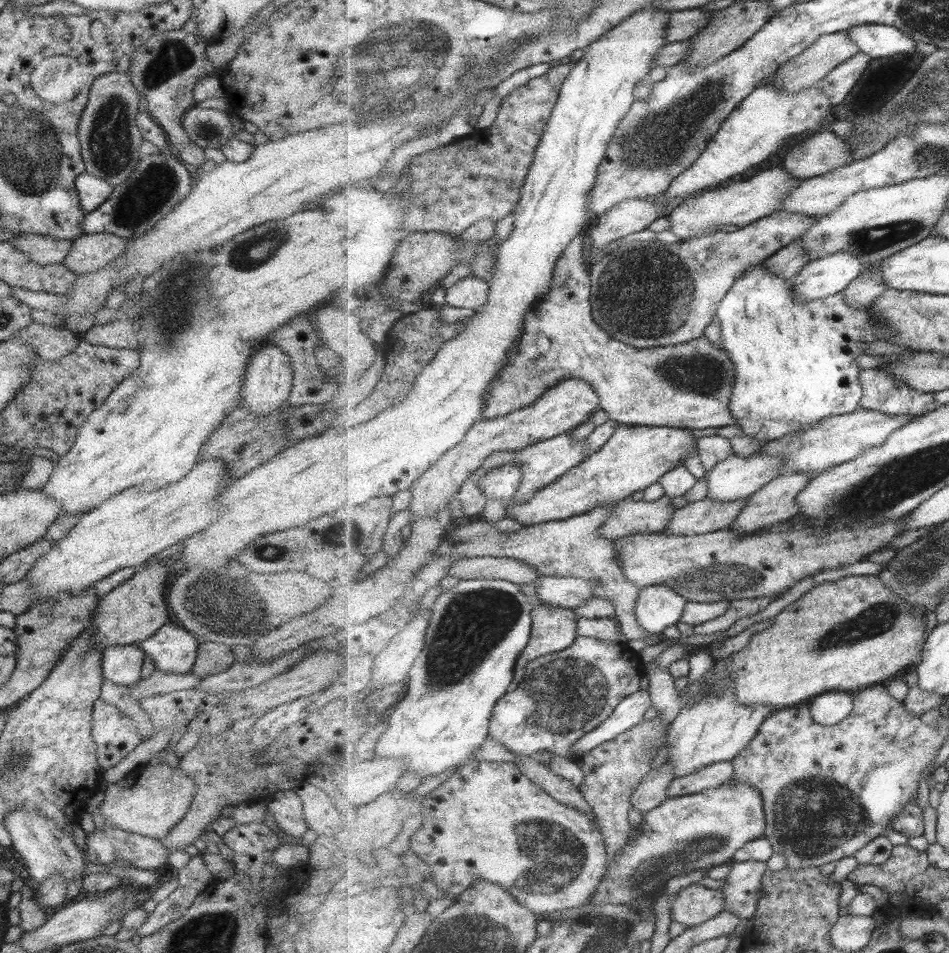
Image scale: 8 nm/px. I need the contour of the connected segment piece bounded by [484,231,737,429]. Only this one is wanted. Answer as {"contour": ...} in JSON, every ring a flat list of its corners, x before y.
{"contour":[[588,231,582,232,576,240,572,240,572,244,566,248,566,252,562,254,562,258,560,258,560,262,558,262,558,266,556,266,554,282,552,282,550,292,544,294,544,296,540,298,540,302,534,306,534,310,530,310,530,313,526,316,526,325,524,326,526,332,521,338,519,353,517,356,514,356,514,358,509,360,504,374,501,374,501,376,491,385,491,388,488,389,488,405,485,407,484,420,492,420,519,412,520,410,538,402,545,392,548,392,551,388,558,387,565,379,578,378,589,383,594,389,596,389,596,392,598,392,601,399,601,408,610,414,612,421,620,423,620,426,672,426,672,428,704,429,736,425,737,421,732,413,731,403,734,388,737,384,737,367,734,365,730,354,722,348,722,345,714,346,714,344,704,336,699,340,672,347,638,349,630,344,619,342,616,338,606,332,602,326,600,326,599,321,595,320,593,302,591,299,593,295,593,278,591,277,591,267,589,264,586,264,588,240]]}

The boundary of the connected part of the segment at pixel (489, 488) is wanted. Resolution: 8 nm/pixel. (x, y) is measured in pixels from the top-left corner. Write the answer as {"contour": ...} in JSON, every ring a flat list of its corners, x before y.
{"contour":[[512,463,495,468,479,480,479,485,487,498,501,498,510,502,521,490,522,482,523,471]]}

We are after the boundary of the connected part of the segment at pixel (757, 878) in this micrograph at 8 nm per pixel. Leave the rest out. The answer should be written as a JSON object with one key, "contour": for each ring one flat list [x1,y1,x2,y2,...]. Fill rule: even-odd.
{"contour":[[747,861,733,863,732,870,725,878,725,886,720,888,725,895,726,911,740,916,740,918,755,918,759,909,759,895,763,888,763,879,768,872,768,864,766,862]]}

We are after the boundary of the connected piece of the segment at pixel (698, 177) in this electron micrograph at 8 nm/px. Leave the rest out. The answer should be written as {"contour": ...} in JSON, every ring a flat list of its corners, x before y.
{"contour":[[770,80,766,81,732,112,708,150,694,166,672,183,664,195,668,205,676,209,686,199,728,184,732,178,770,160,786,146,786,140,824,126,832,108,834,104,821,85,804,88,798,94,790,94,784,88,774,86]]}

